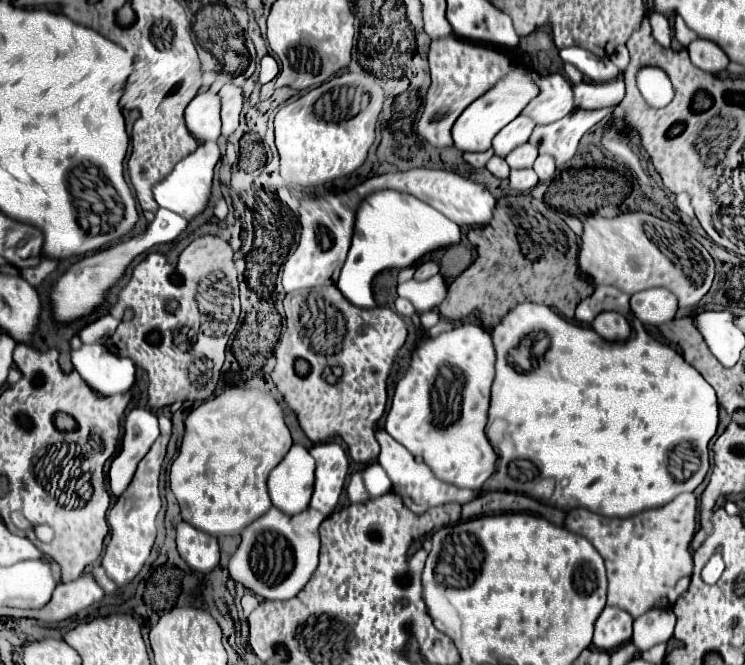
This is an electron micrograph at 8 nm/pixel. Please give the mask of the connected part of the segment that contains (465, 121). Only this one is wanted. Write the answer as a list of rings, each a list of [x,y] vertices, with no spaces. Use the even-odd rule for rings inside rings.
[[[513,71],[505,75],[497,83],[497,87],[489,89],[485,95],[475,99],[469,105],[469,111],[465,111],[461,119],[457,119],[457,123],[453,125],[455,147],[461,151],[487,151],[497,131],[501,131],[507,123],[511,123],[535,95],[537,95],[537,85],[527,77],[525,71]]]

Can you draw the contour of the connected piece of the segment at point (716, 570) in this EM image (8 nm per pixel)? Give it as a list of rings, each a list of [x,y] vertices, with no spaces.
[[[715,553],[715,555],[709,559],[709,563],[705,565],[703,573],[701,573],[703,581],[709,583],[709,585],[717,583],[717,579],[719,579],[721,573],[723,573],[723,567],[725,567],[725,565],[723,565],[723,559],[721,559],[721,553]]]

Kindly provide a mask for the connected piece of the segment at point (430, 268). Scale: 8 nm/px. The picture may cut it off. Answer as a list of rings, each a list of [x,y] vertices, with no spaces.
[[[423,261],[421,265],[417,265],[417,269],[415,269],[415,279],[417,281],[423,281],[423,279],[429,279],[429,277],[433,277],[435,273],[439,273],[439,265],[435,263],[435,261]]]

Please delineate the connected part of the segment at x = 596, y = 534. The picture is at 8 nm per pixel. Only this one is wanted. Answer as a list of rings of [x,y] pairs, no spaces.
[[[681,493],[659,509],[641,511],[633,517],[605,517],[577,507],[567,513],[565,529],[585,535],[601,553],[607,567],[609,593],[607,605],[621,607],[635,619],[645,611],[671,607],[687,591],[693,573],[691,539],[697,527],[697,499],[693,493]]]

